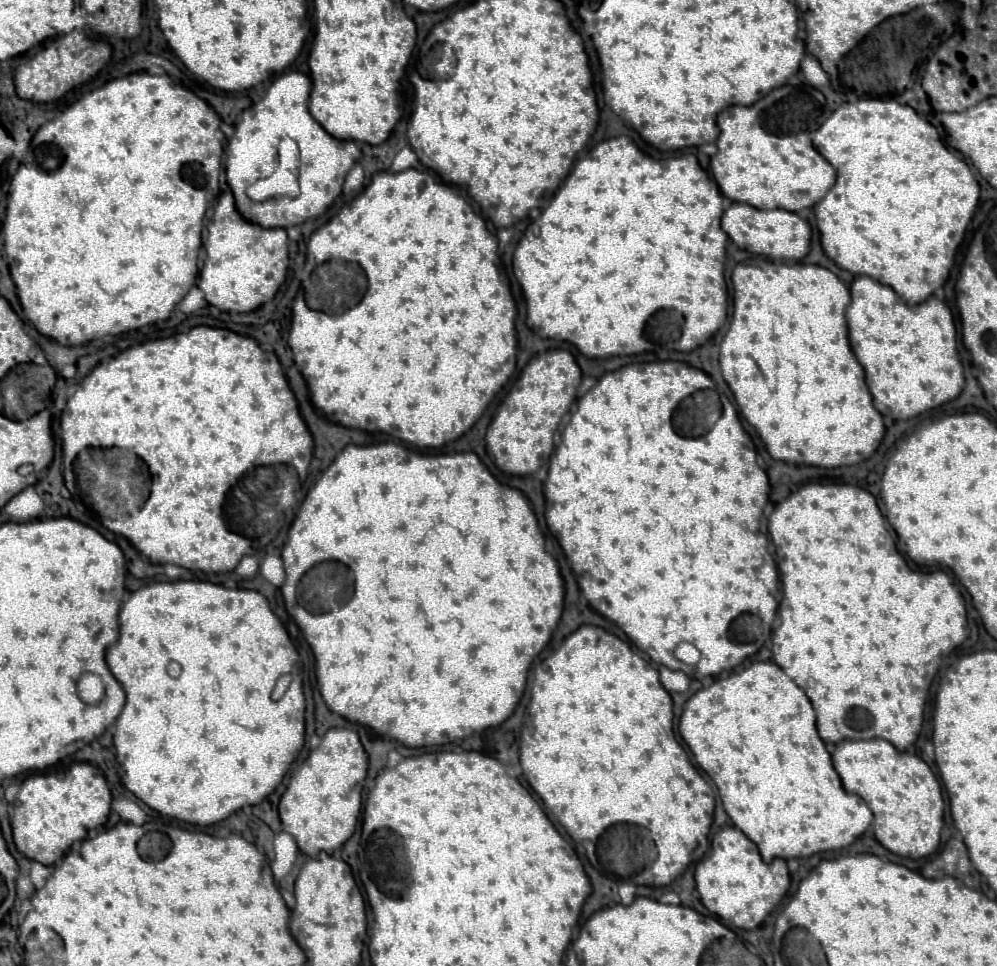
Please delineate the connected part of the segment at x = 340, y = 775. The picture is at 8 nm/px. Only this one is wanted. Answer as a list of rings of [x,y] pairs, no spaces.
[[[332,728],[320,746],[310,752],[300,770],[290,778],[278,802],[280,826],[290,834],[298,850],[310,858],[320,852],[334,854],[354,834],[362,811],[362,790],[366,776],[366,754],[358,734],[346,728]]]

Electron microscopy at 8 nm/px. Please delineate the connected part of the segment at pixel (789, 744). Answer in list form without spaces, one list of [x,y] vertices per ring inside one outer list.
[[[754,662],[750,668],[698,690],[682,708],[678,734],[688,744],[698,768],[718,786],[722,806],[734,826],[758,846],[766,862],[846,848],[872,824],[868,804],[860,796],[844,792],[816,732],[816,716],[808,696],[774,662]]]

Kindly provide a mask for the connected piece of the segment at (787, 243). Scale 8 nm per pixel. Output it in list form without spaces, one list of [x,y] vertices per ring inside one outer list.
[[[734,202],[722,214],[722,232],[740,250],[772,258],[772,260],[800,260],[808,254],[810,226],[792,212],[786,210],[758,210],[746,204]]]

